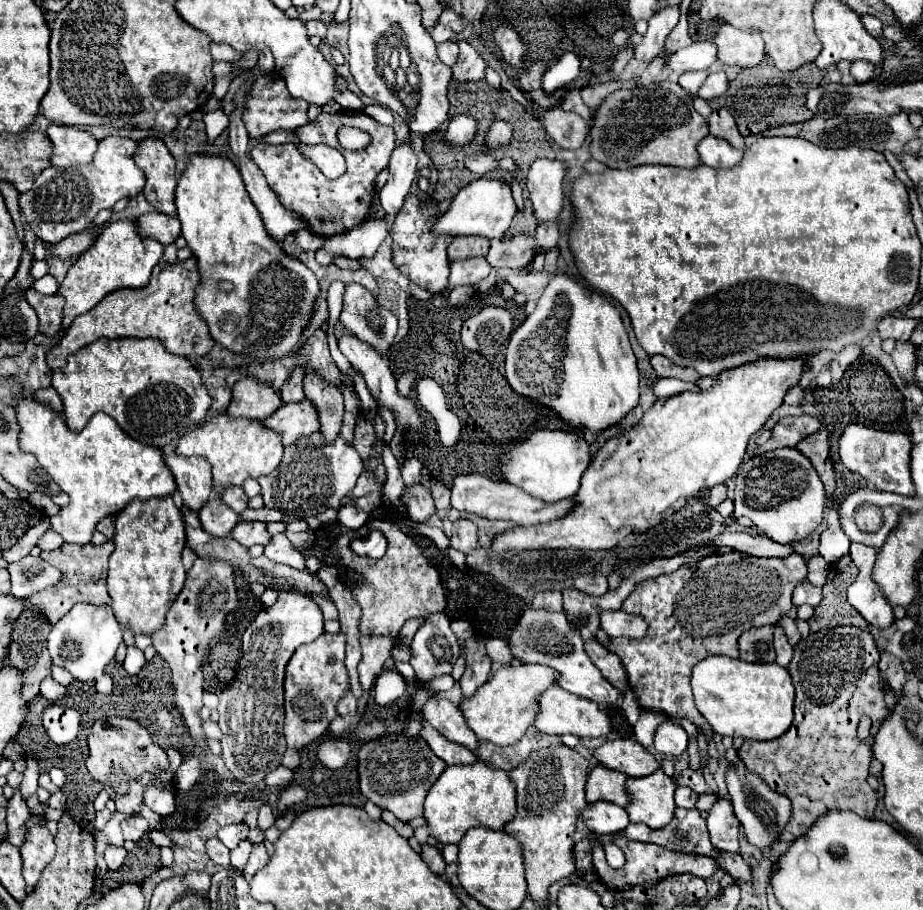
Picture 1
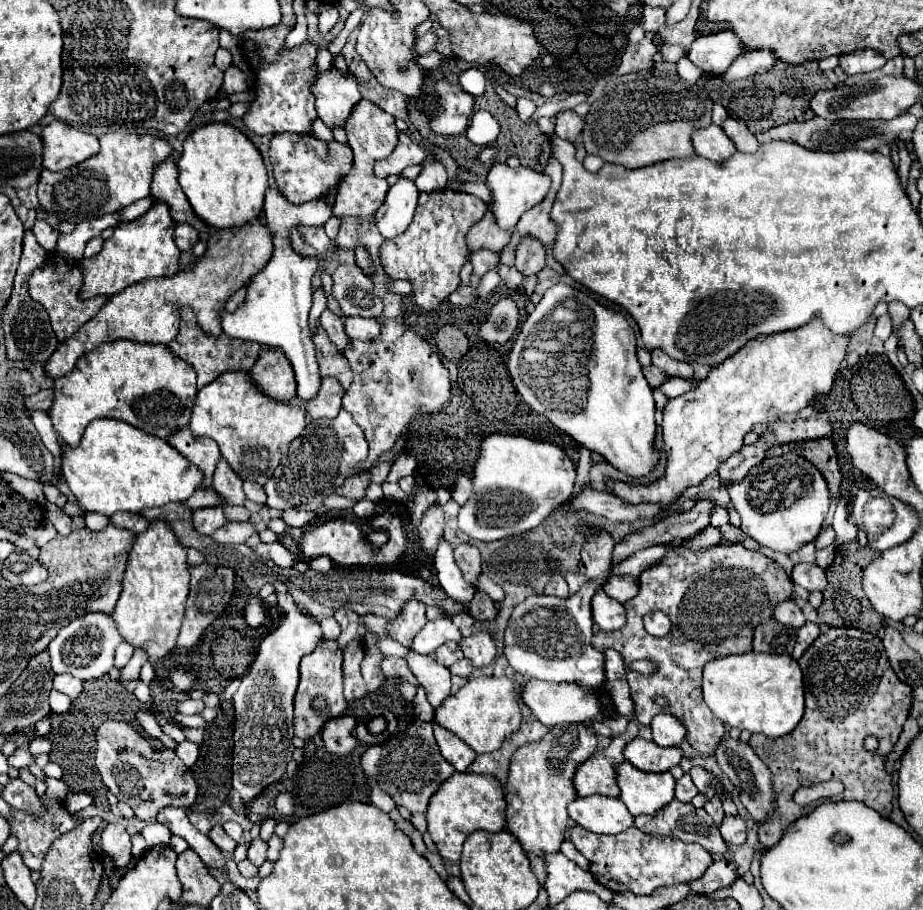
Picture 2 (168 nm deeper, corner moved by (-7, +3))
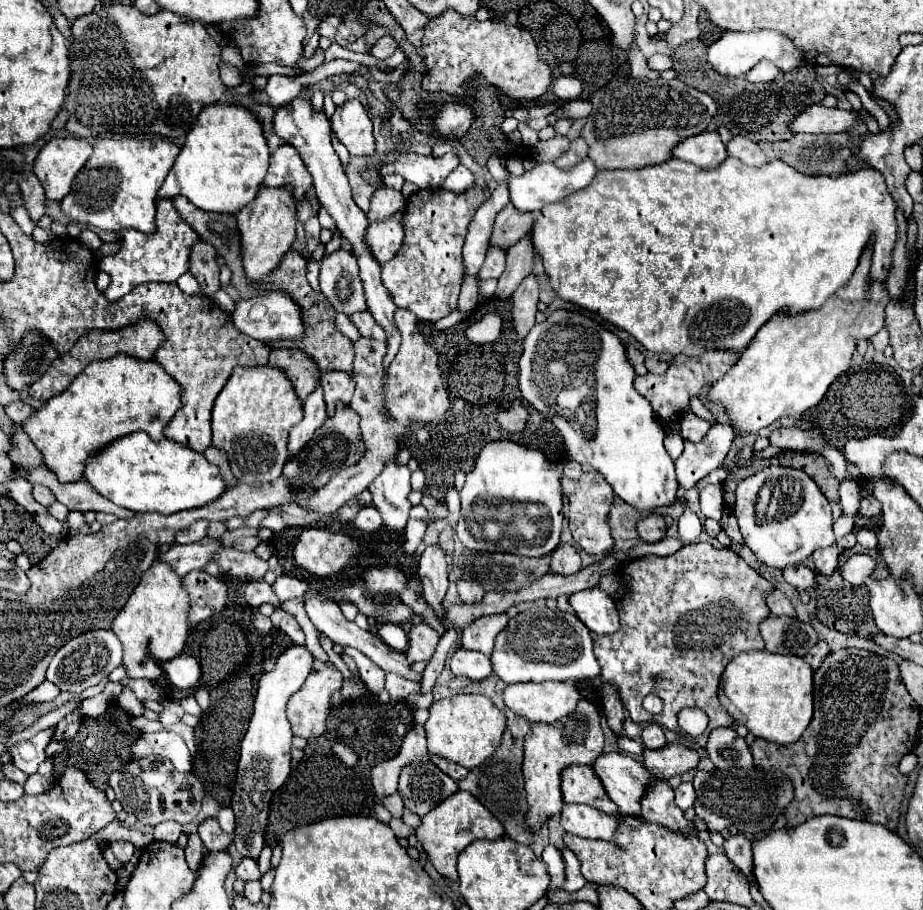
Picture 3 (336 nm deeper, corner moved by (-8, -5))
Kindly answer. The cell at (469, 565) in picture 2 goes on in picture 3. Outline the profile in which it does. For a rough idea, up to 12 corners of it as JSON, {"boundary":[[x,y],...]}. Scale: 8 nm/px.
{"boundary":[[459,580],[459,596],[465,604],[475,604],[485,590],[473,580]]}

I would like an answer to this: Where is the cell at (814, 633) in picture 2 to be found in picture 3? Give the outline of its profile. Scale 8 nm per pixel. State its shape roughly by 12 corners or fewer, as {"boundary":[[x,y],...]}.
{"boundary":[[819,640],[805,660],[817,670],[831,650]]}

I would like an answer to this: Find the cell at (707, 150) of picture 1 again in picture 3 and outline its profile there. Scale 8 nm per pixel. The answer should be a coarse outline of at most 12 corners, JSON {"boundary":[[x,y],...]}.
{"boundary":[[717,132],[681,140],[673,156],[699,168],[727,158]]}

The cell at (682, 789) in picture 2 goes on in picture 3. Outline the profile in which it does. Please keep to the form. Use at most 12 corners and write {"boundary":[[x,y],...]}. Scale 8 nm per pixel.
{"boundary":[[691,782],[675,788],[675,804],[681,810],[691,808],[695,790]]}

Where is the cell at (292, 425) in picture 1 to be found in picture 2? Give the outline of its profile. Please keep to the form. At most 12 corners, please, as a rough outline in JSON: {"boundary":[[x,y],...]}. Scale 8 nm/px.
{"boundary":[[322,378],[320,392],[294,402],[310,420],[336,418],[344,390]]}

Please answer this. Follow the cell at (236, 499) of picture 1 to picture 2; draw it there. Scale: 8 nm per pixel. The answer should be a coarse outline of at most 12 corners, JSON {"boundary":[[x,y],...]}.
{"boundary":[[218,462],[212,488],[228,506],[244,504],[242,480]]}

